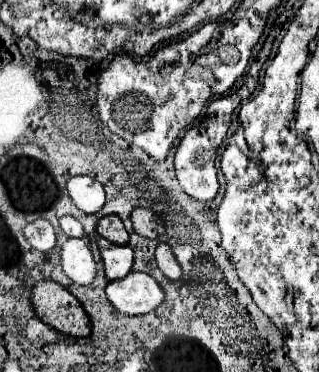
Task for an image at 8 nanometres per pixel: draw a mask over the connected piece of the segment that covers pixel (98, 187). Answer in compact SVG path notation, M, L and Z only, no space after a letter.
M73 176L67 182L67 188L75 206L85 214L97 214L107 200L103 184L99 184L89 176Z

